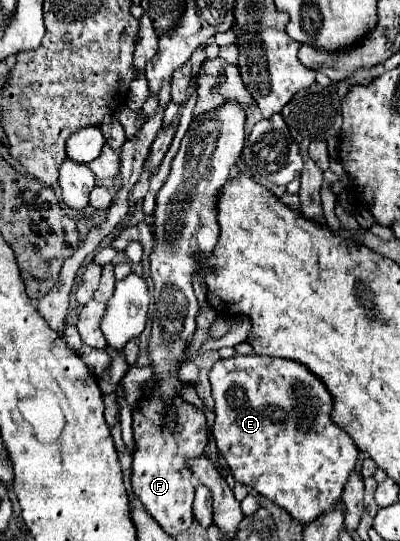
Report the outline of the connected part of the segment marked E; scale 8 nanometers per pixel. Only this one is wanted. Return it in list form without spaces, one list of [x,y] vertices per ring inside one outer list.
[[[235,355],[231,359],[219,359],[209,373],[209,381],[211,381],[211,389],[213,389],[215,415],[217,415],[215,425],[213,425],[213,435],[215,435],[215,441],[217,441],[217,449],[227,459],[227,465],[233,471],[235,479],[241,481],[241,483],[247,483],[249,487],[259,491],[263,497],[267,497],[269,501],[273,501],[275,505],[285,509],[295,523],[309,525],[311,521],[315,521],[323,513],[329,513],[341,501],[345,483],[347,483],[349,475],[355,471],[355,465],[357,465],[357,459],[359,459],[359,449],[353,443],[353,439],[331,419],[333,397],[327,391],[325,383],[317,375],[311,375],[311,371],[305,365],[291,361],[291,359],[279,359],[279,357],[269,357],[269,355]]]

